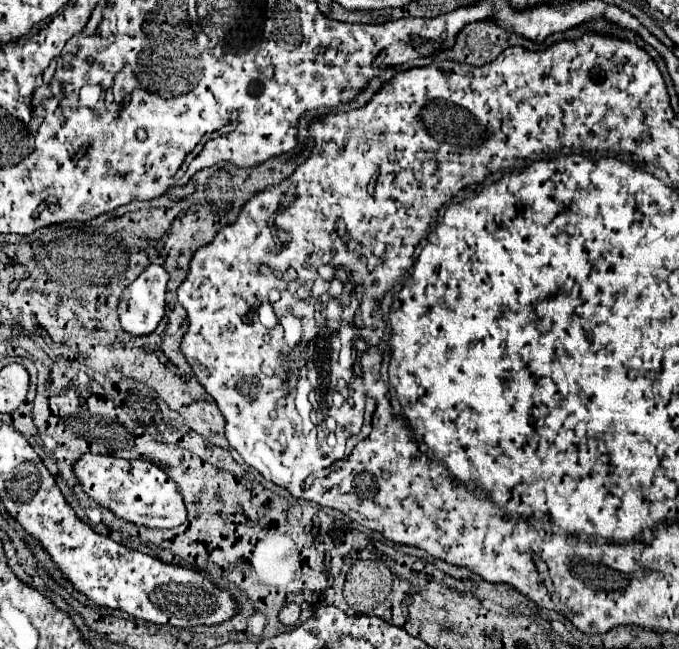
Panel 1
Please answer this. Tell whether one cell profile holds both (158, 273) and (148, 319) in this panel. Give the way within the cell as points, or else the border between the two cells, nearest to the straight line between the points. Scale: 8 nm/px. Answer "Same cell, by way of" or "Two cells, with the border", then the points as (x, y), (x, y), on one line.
Same cell, by way of (162, 284)

